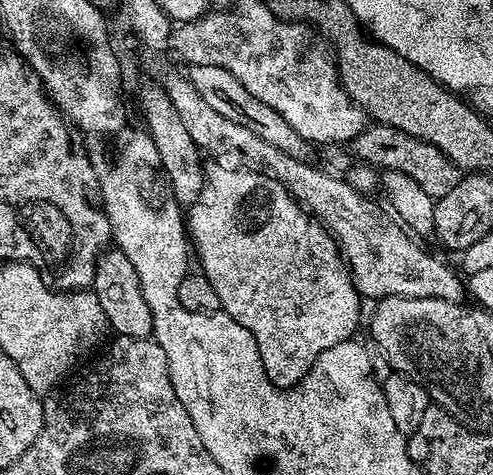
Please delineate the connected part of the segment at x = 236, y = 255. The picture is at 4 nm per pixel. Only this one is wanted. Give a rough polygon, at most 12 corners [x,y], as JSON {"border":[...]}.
{"border":[[210,165],[185,227],[269,382],[356,335],[335,237],[280,180]]}

